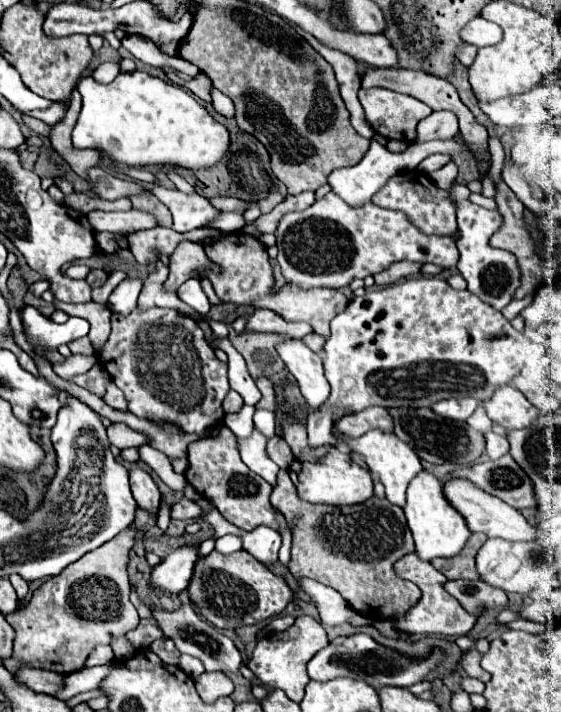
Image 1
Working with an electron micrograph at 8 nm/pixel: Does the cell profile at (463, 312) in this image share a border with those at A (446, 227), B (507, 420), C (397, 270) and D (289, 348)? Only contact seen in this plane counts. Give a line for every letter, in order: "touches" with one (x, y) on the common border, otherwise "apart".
A: apart
B: touches (494, 391)
C: touches (396, 282)
D: touches (328, 382)

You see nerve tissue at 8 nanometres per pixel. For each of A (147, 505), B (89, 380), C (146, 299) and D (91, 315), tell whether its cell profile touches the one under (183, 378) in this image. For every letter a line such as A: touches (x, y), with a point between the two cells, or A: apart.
A: apart
B: touches (106, 370)
C: touches (166, 307)
D: touches (108, 335)

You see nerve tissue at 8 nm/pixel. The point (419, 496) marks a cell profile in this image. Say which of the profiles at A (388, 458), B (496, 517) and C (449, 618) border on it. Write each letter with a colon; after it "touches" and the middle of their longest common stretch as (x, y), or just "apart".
A: touches (408, 487)
B: touches (455, 508)
C: touches (420, 559)

